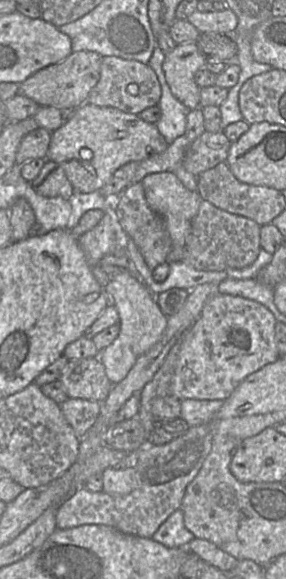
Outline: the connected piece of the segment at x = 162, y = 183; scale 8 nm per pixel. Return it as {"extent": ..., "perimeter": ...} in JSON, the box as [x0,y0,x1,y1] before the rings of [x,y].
{"extent":[141,172,202,262],"perimeter":[[[174,172],[149,174],[143,178],[141,184],[149,207],[163,218],[171,238],[172,246],[166,262],[181,261],[185,256],[186,239],[191,231],[191,221],[198,212],[202,198],[197,191],[187,189]]]}

